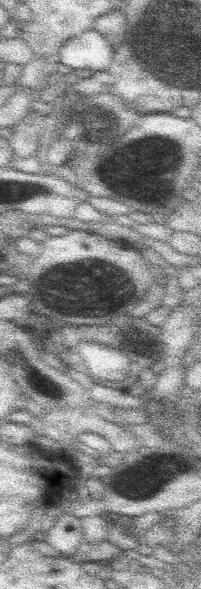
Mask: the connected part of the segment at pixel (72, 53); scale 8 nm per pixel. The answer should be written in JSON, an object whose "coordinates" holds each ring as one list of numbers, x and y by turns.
{"coordinates":[[91,28,67,40,60,52,61,64,73,70,96,73,105,70,113,58,113,44]]}

